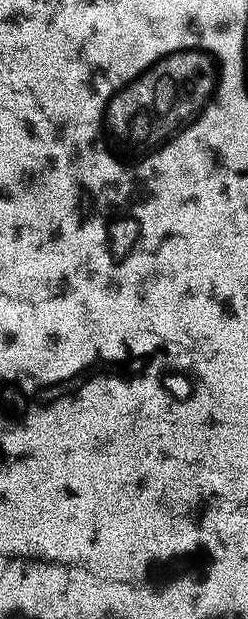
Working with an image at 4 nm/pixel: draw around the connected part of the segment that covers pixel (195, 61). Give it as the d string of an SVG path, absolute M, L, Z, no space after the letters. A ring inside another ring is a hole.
M175 44L175 48L167 48L167 52L159 52L155 60L147 60L135 76L127 76L107 100L103 100L103 112L99 112L99 128L95 128L95 144L103 148L103 156L111 156L119 168L139 168L139 164L147 164L151 156L159 156L163 148L171 148L179 136L187 136L203 116L207 116L207 108L219 100L219 88L223 88L223 72L227 72L227 64L223 64L223 56L215 52L215 48L207 48L207 44Z

